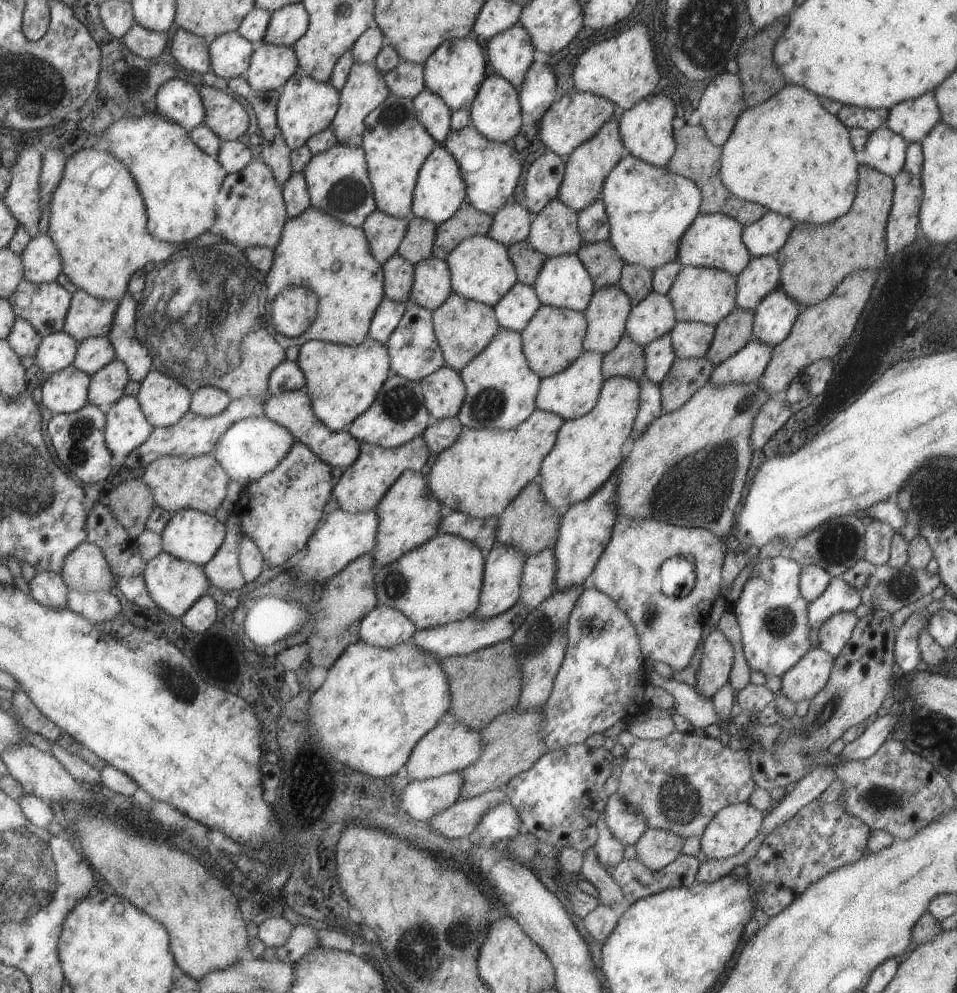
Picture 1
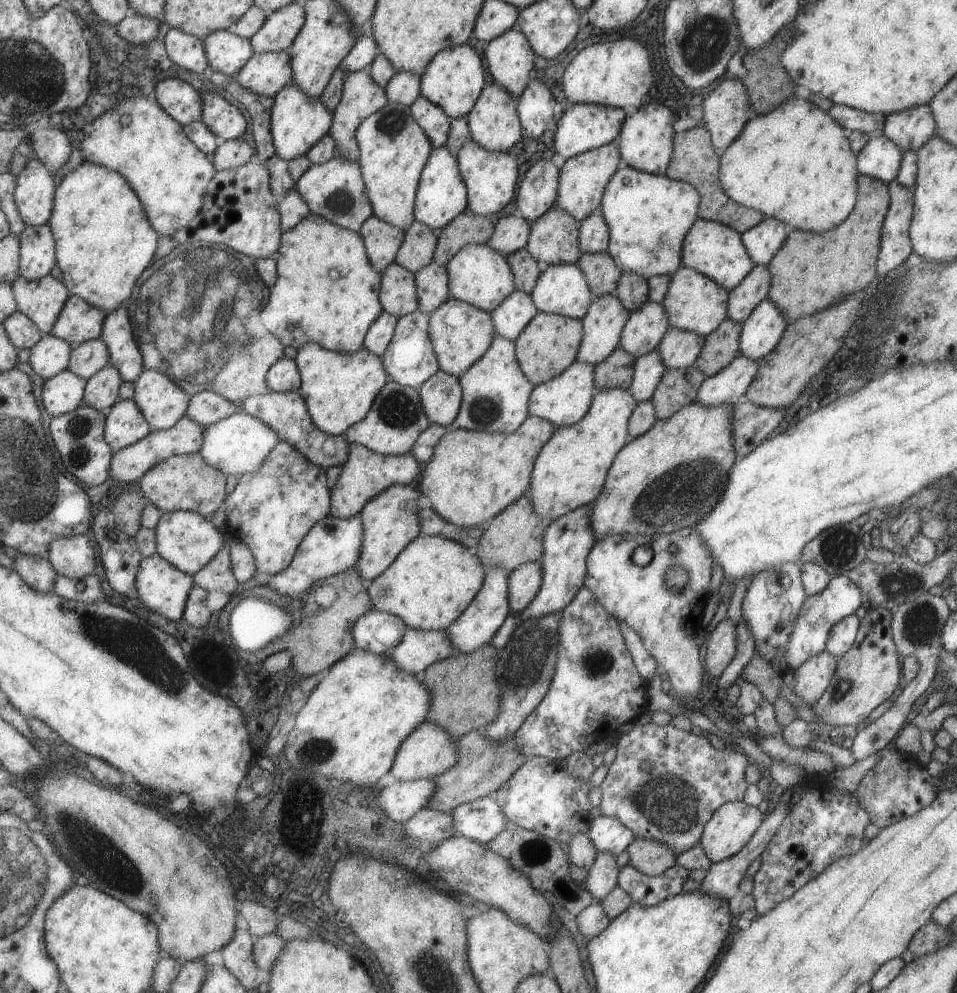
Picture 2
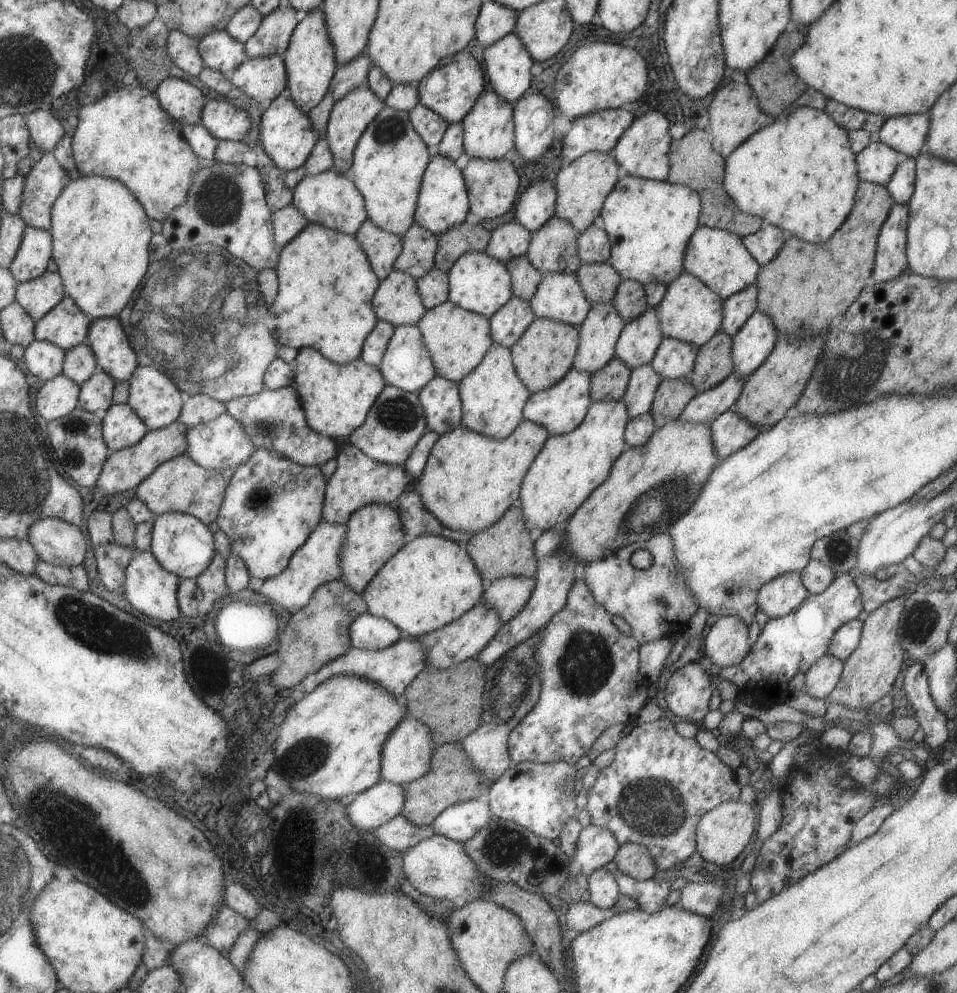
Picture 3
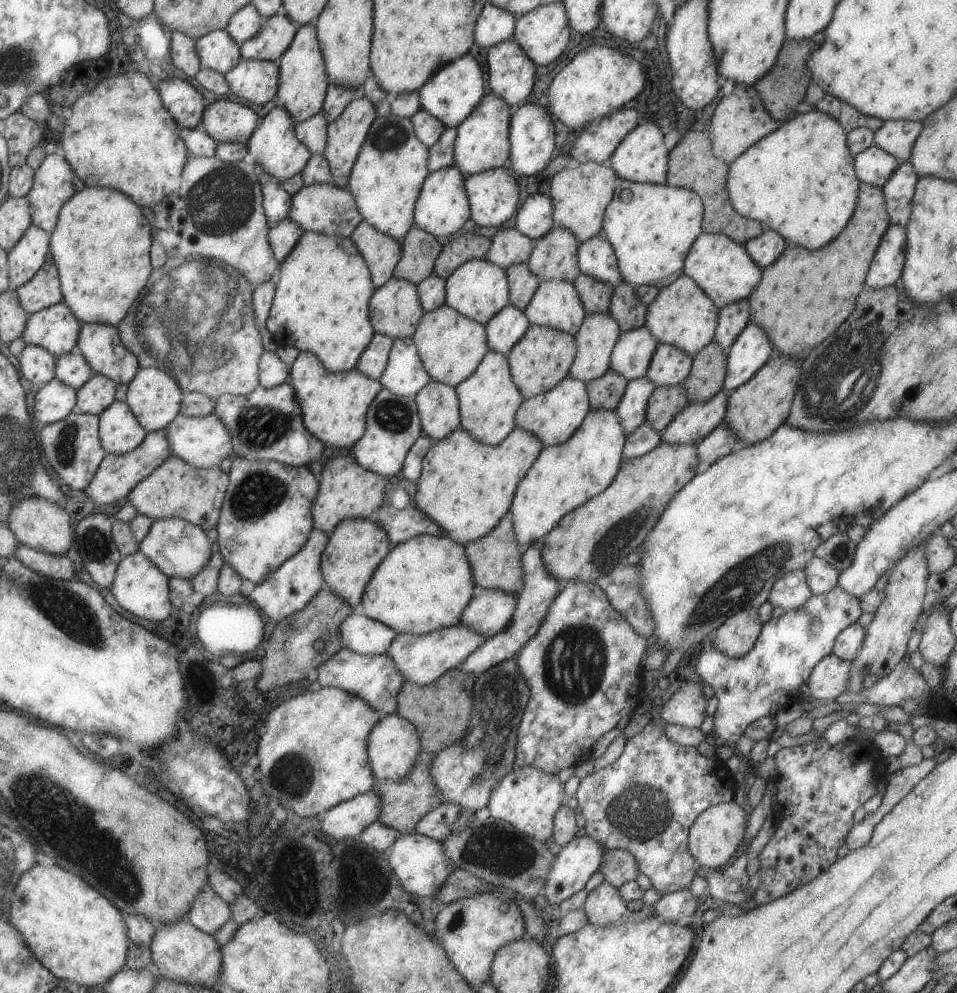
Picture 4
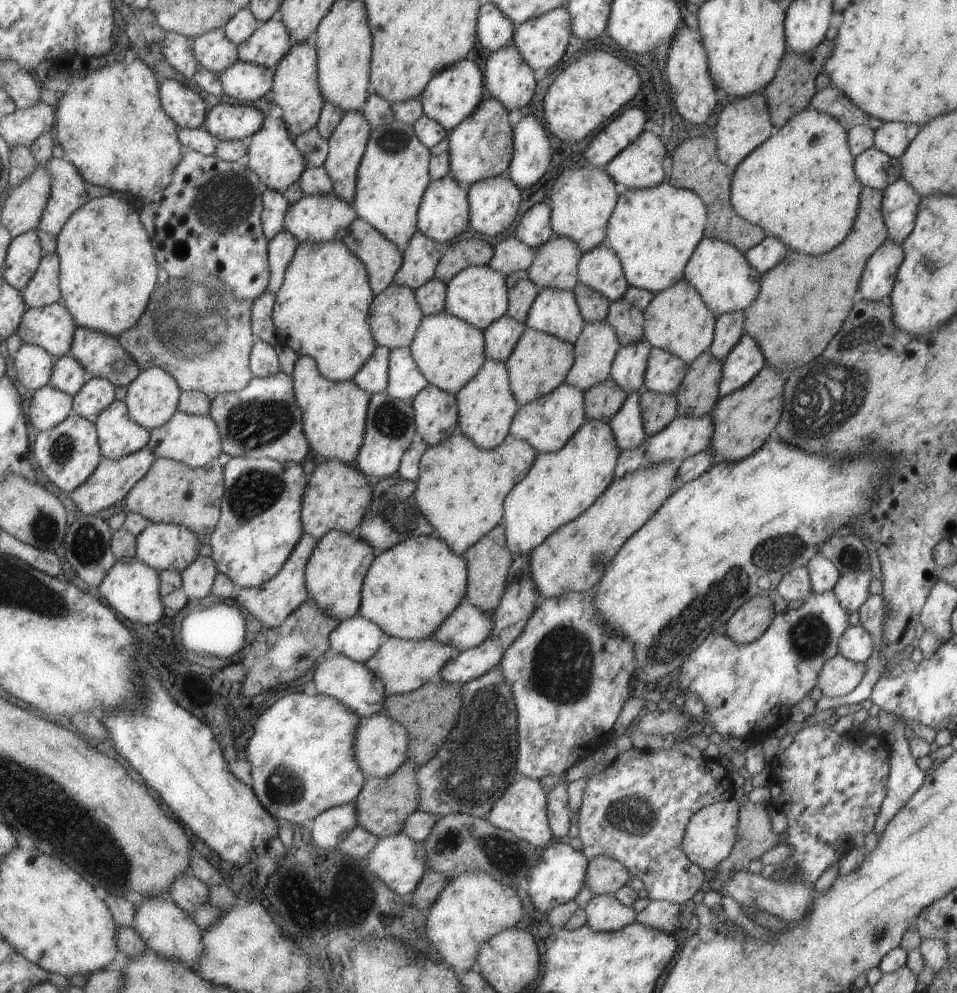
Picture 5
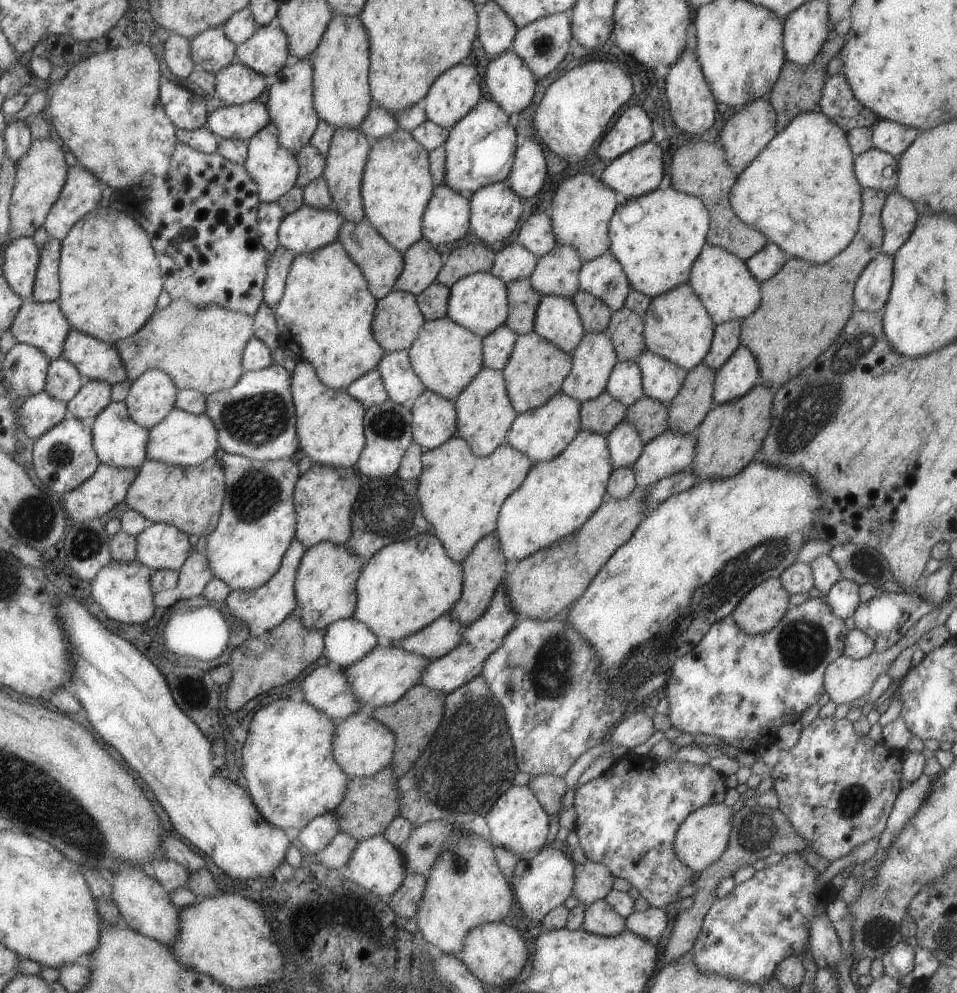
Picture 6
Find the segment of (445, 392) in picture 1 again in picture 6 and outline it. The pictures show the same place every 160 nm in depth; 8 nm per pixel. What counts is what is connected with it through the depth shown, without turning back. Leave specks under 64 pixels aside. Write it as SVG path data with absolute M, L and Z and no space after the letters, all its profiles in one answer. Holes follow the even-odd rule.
M427 389L413 402L410 412L412 442L419 444L422 450L440 446L456 430L454 404Z

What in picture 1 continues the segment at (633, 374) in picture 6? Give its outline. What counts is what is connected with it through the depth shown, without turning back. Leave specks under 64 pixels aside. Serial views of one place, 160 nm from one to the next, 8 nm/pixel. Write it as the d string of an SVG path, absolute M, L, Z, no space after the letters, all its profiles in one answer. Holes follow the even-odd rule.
M651 290L643 300L632 305L626 318L624 334L645 346L655 337L669 333L675 323L670 298Z

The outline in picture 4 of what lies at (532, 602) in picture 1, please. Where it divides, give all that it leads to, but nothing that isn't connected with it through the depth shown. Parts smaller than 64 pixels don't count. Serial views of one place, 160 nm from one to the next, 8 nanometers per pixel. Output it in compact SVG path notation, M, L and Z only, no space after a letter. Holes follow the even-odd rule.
M475 586L472 599L462 610L460 623L480 632L485 638L503 631L511 622L517 593Z

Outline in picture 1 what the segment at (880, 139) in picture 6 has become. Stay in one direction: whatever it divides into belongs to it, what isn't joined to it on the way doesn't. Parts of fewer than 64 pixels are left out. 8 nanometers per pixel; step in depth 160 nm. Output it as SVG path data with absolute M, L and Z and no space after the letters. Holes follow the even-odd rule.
M931 90L893 105L884 124L908 143L919 143L939 120L940 112Z

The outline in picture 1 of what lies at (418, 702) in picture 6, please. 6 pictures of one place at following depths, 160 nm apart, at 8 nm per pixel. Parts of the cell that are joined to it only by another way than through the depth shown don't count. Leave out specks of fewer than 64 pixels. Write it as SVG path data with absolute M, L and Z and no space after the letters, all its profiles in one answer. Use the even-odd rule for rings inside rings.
M510 639L467 653L453 655L439 660L440 669L448 680L450 688L449 714L460 723L480 731L498 714L518 706L522 672L516 655L515 645Z

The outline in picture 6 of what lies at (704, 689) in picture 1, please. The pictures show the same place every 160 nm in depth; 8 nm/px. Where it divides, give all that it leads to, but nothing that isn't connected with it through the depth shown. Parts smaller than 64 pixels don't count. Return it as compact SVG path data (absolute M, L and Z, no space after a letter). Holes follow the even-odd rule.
M769 578L751 588L735 606L729 619L747 634L771 630L789 608L789 594L779 578Z

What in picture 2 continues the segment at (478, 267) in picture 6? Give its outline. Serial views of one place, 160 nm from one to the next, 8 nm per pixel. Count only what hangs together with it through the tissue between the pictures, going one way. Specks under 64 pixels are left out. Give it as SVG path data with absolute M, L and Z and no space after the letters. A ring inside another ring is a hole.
M467 208L455 216L446 226L436 231L437 245L432 262L446 267L447 262L463 246L469 244L486 244L491 238L494 226L492 218L471 214Z

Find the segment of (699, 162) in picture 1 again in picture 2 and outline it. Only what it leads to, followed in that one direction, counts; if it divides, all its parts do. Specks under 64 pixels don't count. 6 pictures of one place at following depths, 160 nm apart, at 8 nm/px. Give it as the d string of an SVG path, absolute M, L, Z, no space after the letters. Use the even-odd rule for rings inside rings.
M694 127L672 137L671 161L666 169L667 178L687 182L699 194L698 219L719 222L741 234L764 220L759 212L731 201L719 183L719 153L713 149L709 132L705 128Z

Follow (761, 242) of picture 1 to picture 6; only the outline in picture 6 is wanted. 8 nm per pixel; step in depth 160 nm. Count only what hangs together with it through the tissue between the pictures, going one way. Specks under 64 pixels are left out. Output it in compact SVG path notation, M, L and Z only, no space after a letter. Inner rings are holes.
M768 241L759 252L755 252L751 258L744 262L749 273L760 284L769 280L787 260L787 256L775 244Z

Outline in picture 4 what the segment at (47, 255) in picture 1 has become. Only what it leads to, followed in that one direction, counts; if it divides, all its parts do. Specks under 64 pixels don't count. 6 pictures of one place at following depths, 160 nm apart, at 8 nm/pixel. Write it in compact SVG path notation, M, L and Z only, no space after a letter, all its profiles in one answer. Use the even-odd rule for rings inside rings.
M31 224L10 248L6 254L8 277L15 288L26 283L45 263L49 241L49 234Z

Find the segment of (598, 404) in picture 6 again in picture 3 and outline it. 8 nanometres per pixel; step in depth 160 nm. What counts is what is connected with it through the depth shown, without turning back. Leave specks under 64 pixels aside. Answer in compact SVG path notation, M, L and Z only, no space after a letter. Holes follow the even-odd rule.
M615 356L598 371L590 375L592 401L619 400L625 394L630 368Z

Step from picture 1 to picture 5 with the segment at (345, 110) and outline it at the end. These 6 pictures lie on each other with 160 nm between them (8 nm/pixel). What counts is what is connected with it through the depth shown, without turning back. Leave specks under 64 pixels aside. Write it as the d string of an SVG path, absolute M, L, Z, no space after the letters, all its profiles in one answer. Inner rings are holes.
M350 110L343 113L339 124L336 124L335 130L331 132L328 140L328 153L324 160L325 172L329 175L332 182L332 191L344 201L352 204L356 170L364 153L365 145L372 127L362 112Z

